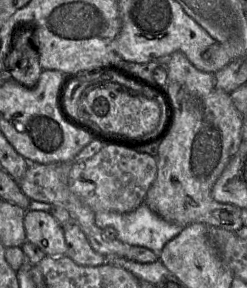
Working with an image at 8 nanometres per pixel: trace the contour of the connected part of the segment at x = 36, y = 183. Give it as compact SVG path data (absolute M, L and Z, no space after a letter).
M70 162L51 164L29 163L23 178L16 182L30 201L48 203L66 209L72 221L79 226L95 252L106 258L126 258L130 245L124 244L117 239L111 241L105 240L102 237L103 230L95 224L95 212L69 189L67 182L72 165L74 164L70 164Z

